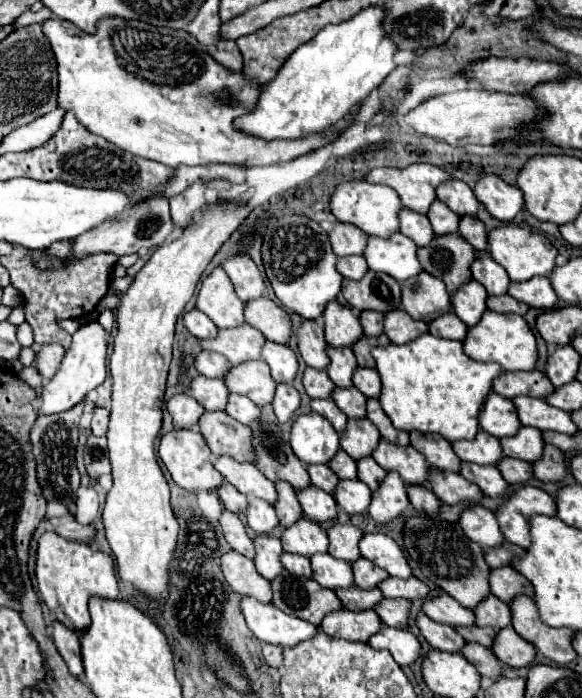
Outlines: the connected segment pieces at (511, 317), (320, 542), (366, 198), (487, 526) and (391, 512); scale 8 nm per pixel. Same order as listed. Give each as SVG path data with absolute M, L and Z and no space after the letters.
M485 310L481 324L469 328L469 334L463 342L463 350L469 358L477 362L497 362L507 372L517 370L535 370L537 364L537 342L527 326L525 318L515 314L493 314L491 310Z
M301 518L293 526L289 526L283 532L281 542L283 542L285 552L299 554L305 558L311 558L317 552L327 552L327 548L329 548L325 530L317 522L307 520L307 518Z
M367 180L339 184L331 196L331 212L339 222L355 224L369 236L379 236L379 238L391 238L391 234L399 230L401 208L403 208L401 198L393 188L381 184L369 184Z
M471 504L459 518L463 532L483 548L497 548L505 544L505 536L497 524L497 516L481 504Z
M387 474L383 484L377 492L373 492L373 502L369 506L369 516L375 522L387 524L403 514L403 510L409 506L407 498L407 486L401 480L399 474Z

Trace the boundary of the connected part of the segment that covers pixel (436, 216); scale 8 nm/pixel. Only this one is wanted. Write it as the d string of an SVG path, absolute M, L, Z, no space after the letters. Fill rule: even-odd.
M441 200L433 202L433 206L431 206L427 216L431 220L431 226L433 226L435 234L439 234L439 236L459 234L459 220L461 218L449 206L445 206Z

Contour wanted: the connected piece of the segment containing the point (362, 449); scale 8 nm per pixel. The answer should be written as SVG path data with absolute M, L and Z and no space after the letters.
M349 420L349 430L341 434L341 448L353 458L361 460L373 454L381 440L381 434L377 434L377 428L367 420Z

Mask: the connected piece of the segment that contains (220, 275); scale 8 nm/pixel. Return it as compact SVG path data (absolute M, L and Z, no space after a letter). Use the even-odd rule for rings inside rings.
M215 268L201 284L197 294L197 308L205 312L217 328L235 328L245 324L245 302L237 298L233 282L223 268Z

